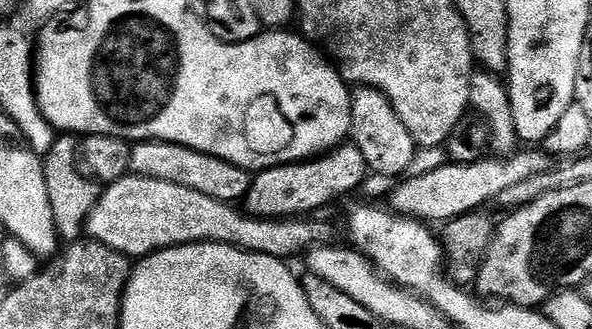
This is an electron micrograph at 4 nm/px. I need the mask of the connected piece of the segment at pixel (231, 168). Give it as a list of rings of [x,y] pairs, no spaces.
[[[173,142],[135,143],[130,164],[131,173],[138,176],[146,176],[150,180],[166,180],[166,184],[182,184],[182,188],[194,188],[194,192],[202,192],[205,196],[214,196],[214,200],[233,204],[243,203],[252,187],[253,175],[241,166]]]

